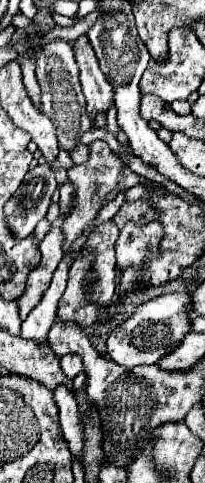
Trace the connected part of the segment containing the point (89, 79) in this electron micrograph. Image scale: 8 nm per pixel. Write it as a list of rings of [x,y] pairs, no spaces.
[[[81,35],[75,41],[73,49],[75,49],[77,65],[79,65],[79,79],[81,79],[83,95],[87,99],[87,113],[91,119],[95,119],[99,111],[105,113],[113,105],[113,87],[109,79],[103,75],[103,71],[99,69],[97,57],[93,53],[93,47],[87,35]]]

